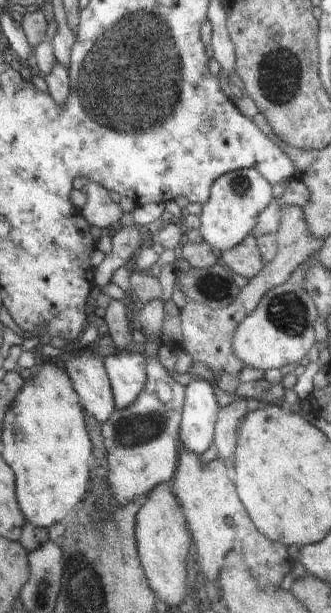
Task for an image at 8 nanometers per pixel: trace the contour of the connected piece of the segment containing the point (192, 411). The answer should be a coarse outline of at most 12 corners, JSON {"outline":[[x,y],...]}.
{"outline":[[203,378],[186,385],[180,443],[213,443],[217,397]]}

